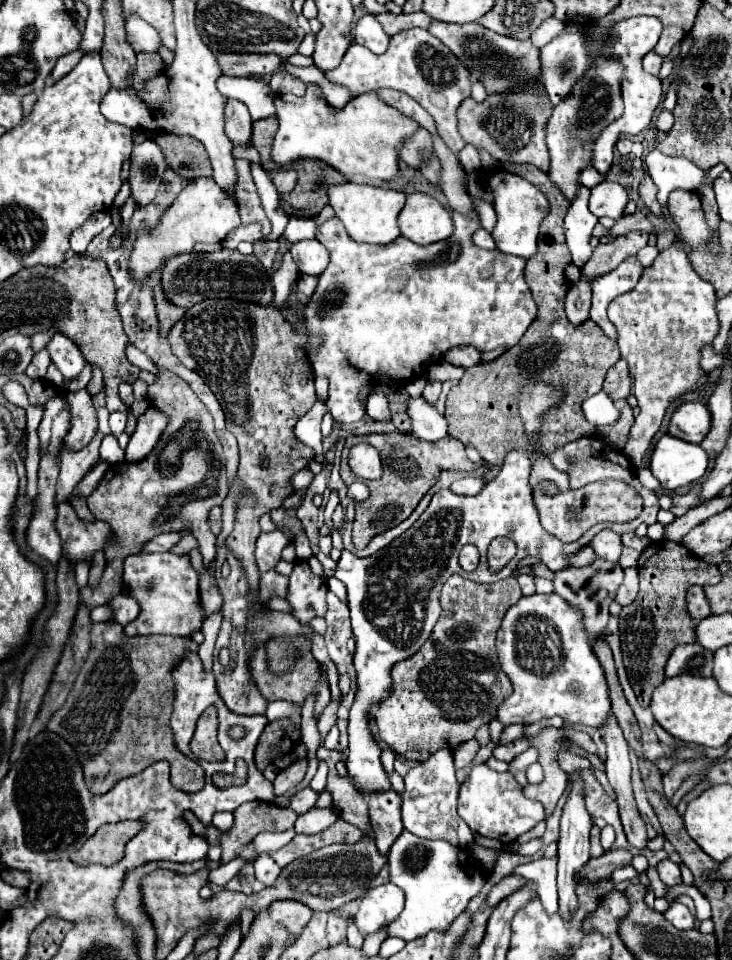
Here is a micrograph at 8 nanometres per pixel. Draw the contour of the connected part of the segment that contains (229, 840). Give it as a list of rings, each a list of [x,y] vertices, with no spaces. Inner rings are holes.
[[[252,800],[252,802],[244,802],[242,806],[238,806],[238,808],[232,812],[232,814],[234,814],[234,824],[232,824],[232,828],[230,828],[228,832],[220,832],[220,830],[214,828],[212,824],[204,826],[204,822],[200,822],[194,814],[190,814],[190,824],[192,824],[194,834],[200,834],[202,838],[206,838],[210,846],[220,846],[220,848],[222,848],[222,862],[230,862],[230,860],[234,860],[234,858],[238,856],[240,846],[244,846],[246,842],[250,842],[256,834],[260,834],[260,832],[264,832],[264,830],[270,830],[270,832],[278,830],[278,832],[284,832],[284,830],[294,828],[294,822],[296,822],[298,816],[296,816],[290,808],[278,808],[278,806],[276,806],[276,816],[278,816],[278,820],[274,820],[274,814],[272,814],[272,812],[274,812],[274,804],[272,804],[272,802]]]

